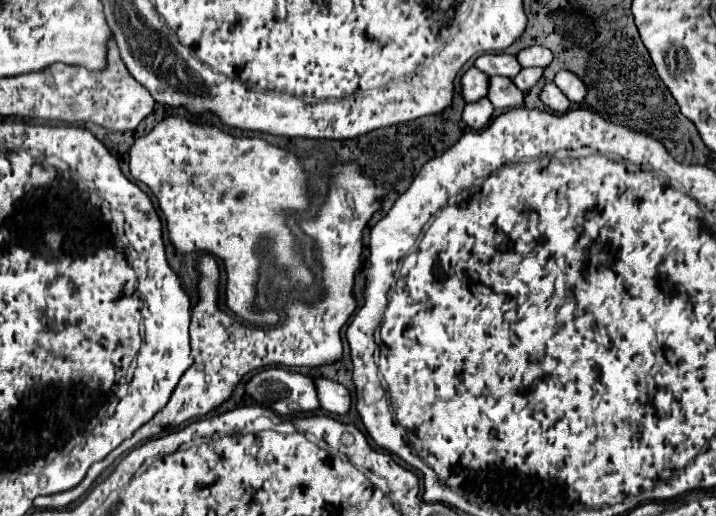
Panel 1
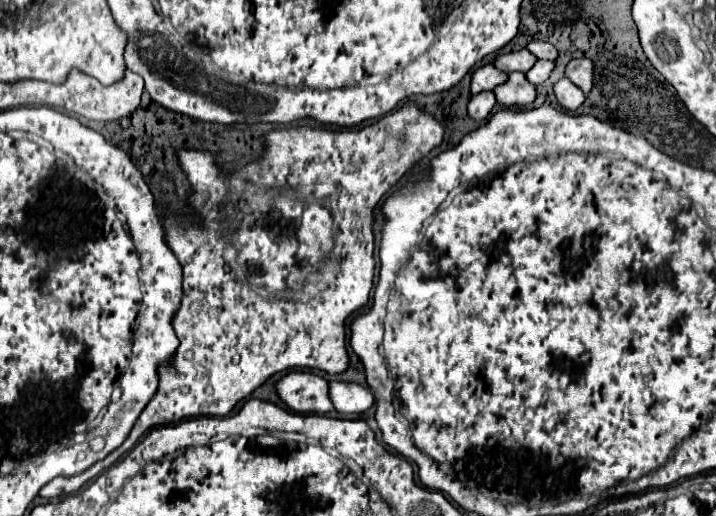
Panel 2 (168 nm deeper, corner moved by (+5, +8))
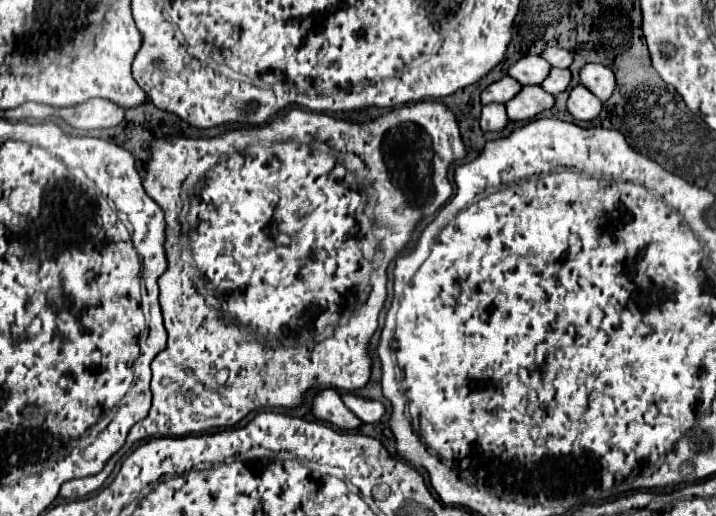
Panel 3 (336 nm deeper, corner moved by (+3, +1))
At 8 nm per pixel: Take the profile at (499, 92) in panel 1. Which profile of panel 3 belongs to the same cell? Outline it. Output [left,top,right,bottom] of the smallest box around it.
[505,85,555,121]

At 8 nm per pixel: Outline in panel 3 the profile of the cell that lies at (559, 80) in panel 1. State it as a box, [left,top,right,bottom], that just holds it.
[579,63,615,101]

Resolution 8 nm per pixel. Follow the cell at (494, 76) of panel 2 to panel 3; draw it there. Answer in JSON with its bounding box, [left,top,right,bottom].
[481,77,521,105]

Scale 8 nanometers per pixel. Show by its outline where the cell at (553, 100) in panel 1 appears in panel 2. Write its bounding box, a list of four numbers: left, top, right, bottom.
[555,78,585,110]

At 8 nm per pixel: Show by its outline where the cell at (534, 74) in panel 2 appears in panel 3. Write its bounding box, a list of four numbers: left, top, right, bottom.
[541,67,571,95]

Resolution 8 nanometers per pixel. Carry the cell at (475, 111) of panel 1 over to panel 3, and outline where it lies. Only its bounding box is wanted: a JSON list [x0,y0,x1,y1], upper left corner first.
[481,103,507,131]

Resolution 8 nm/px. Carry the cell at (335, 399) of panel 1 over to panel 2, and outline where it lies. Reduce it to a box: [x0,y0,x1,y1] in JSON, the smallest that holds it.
[329,382,375,414]

